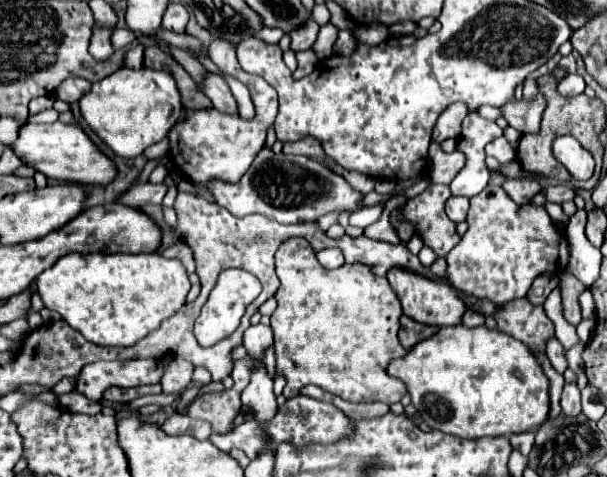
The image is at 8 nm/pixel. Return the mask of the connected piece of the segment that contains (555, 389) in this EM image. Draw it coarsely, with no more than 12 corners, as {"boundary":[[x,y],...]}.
{"boundary":[[539,354],[539,362],[549,378],[551,410],[549,418],[561,412],[559,398],[565,380],[553,370],[547,356]]}

